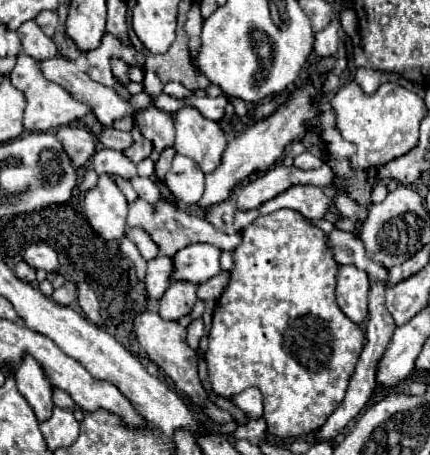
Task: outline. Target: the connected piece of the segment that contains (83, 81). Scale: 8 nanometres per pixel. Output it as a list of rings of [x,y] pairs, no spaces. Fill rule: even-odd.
[[[53,56],[41,60],[39,68],[47,80],[63,86],[67,92],[71,92],[71,96],[91,106],[93,114],[105,128],[111,128],[113,122],[121,120],[129,112],[129,102],[119,100],[111,88],[95,84],[85,72],[79,72],[73,60]]]

